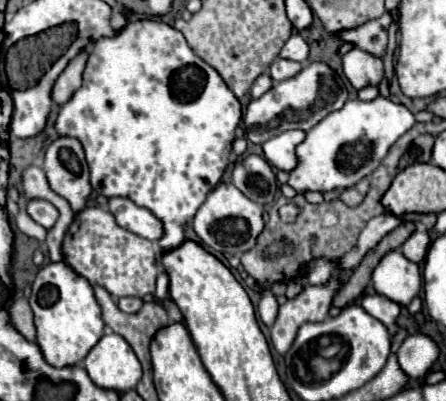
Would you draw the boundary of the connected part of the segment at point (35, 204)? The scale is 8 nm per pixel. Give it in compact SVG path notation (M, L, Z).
M28 199L28 203L26 203L26 213L28 213L36 223L40 223L40 225L46 227L46 229L50 229L50 227L56 223L56 219L58 219L56 207L54 207L52 203L44 201L44 199Z

